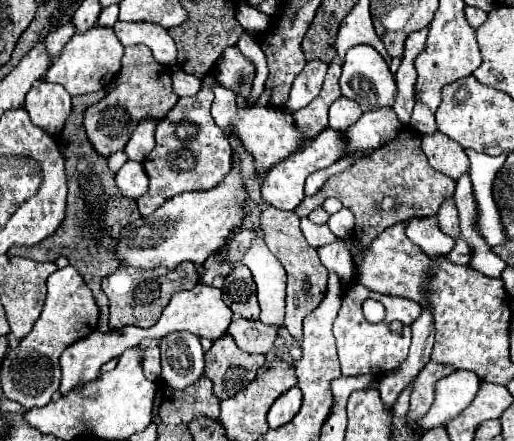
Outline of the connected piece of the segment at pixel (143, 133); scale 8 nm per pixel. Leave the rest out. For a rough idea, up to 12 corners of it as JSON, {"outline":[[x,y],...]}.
{"outline":[[144,118],[132,132],[128,160],[144,162],[154,150],[158,120]]}

